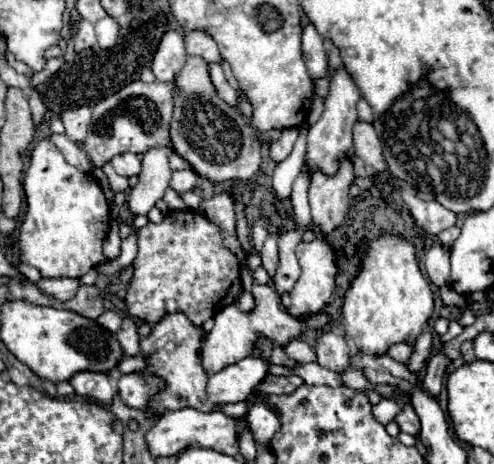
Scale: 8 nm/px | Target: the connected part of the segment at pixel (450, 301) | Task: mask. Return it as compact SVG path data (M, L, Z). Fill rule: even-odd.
M451 287L441 288L441 299L447 306L461 308L466 305L466 297L458 294Z

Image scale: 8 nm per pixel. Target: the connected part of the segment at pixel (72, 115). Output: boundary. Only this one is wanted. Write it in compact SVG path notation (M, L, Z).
M75 108L61 114L61 120L65 124L65 136L73 142L83 142L87 138L87 128L91 122L91 110L89 108Z

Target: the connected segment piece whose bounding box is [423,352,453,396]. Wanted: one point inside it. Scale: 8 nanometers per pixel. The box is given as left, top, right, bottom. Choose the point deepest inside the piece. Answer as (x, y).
(436, 365)

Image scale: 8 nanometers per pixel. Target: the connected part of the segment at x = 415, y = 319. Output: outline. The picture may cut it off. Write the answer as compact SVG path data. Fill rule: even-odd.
M381 234L381 238L367 242L365 244L365 256L361 262L361 272L353 280L351 288L345 294L345 302L343 302L345 334L355 342L359 354L381 356L381 354L387 354L387 350L393 344L399 344L399 342L413 344L419 338L431 312L433 312L433 294L431 294L429 282L423 278L423 274L419 270L411 242L389 236L389 234Z

